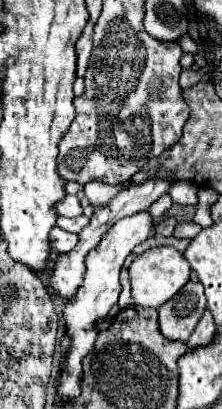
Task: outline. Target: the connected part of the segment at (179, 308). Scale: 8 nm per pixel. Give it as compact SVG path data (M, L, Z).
M188 281L164 307L160 313L160 331L172 341L188 341L196 329L202 313L206 309L204 287L200 283Z

